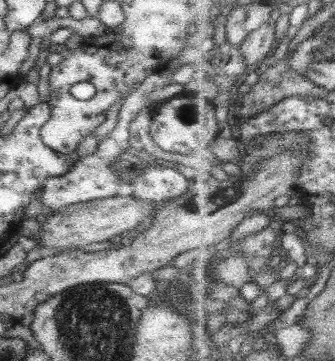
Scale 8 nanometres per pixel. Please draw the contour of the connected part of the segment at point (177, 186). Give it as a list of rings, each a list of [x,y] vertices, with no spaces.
[[[164,165],[146,167],[137,175],[135,181],[130,183],[134,198],[147,202],[169,200],[176,198],[187,191],[188,173],[177,166],[171,168]]]

